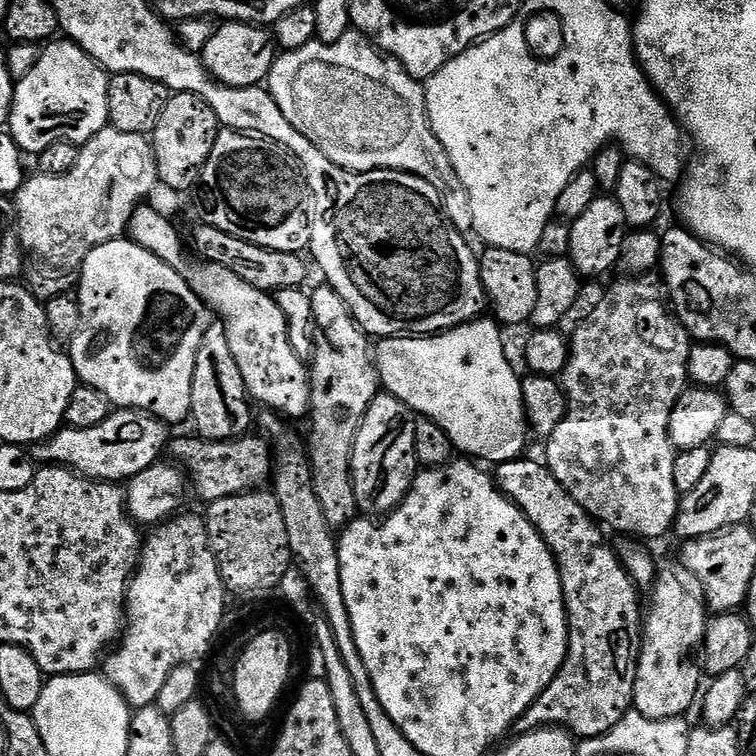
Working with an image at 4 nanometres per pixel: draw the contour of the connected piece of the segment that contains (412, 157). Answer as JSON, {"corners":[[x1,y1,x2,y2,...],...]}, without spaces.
{"corners":[[349,30,336,42,324,44,314,39,298,50,280,52,268,71,266,87,274,102,278,102,278,110,286,114,290,126,310,138,310,142,330,158,330,162,348,172,394,170,414,174,440,192,442,211,448,223,465,234,472,232,470,194,466,194,442,142,438,142,430,126,424,84,415,80,397,60,381,52,361,32]]}

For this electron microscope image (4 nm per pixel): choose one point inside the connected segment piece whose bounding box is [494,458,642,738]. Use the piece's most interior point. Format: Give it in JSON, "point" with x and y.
{"point":[591,693]}

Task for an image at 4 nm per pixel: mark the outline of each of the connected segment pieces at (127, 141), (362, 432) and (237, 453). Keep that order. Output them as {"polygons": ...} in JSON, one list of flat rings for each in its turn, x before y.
{"polygons":[[[111,126,104,128,98,134,94,134,94,138,90,138,82,145,77,154,77,161,68,173,63,173,61,176,44,176,41,174,29,175,20,189,14,193,14,211,16,214,16,231,20,238,21,249,25,253,37,256,40,260,45,260,54,270,76,270,84,263,85,258,90,254,92,248,102,246,111,240,121,239,125,235,128,226,128,217,134,208,141,207,145,203,144,200,151,194,155,188,158,188,158,177,156,174,156,159,152,153,151,139,145,134,126,134,122,130]],[[378,394,364,415,352,447,352,485,357,509,365,517,380,518,393,512,408,497,418,475,414,450,414,426,418,419,406,402]],[[245,434,234,440,203,440,197,436,173,437,169,441,169,457,184,468,204,504,224,497,243,495,261,487,272,469,272,450,260,438]]]}

